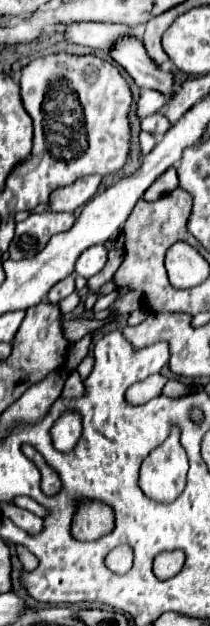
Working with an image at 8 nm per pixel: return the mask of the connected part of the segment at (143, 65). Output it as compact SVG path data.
M134 35L120 37L114 41L112 49L108 49L108 55L112 57L114 63L118 63L122 69L128 71L128 75L138 83L138 87L156 89L164 95L172 93L172 89L174 89L172 73L158 69L150 61L150 57L144 51L142 39L134 37Z

